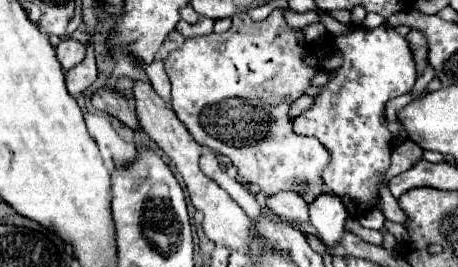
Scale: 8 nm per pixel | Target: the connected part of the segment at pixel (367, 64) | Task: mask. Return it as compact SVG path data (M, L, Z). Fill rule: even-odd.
M388 22L380 24L378 28L366 28L366 26L356 26L354 30L350 28L346 34L334 36L332 46L336 46L336 52L342 58L342 66L332 72L332 78L322 88L322 92L314 96L314 104L294 120L294 132L300 136L314 136L318 138L320 144L324 144L324 148L328 148L332 160L322 172L322 180L336 196L340 196L350 216L362 216L376 204L380 180L384 180L384 174L390 166L392 136L386 128L386 120L382 114L384 106L390 98L406 94L414 88L416 68L412 52L408 52L406 38L402 38L396 32L396 28Z

